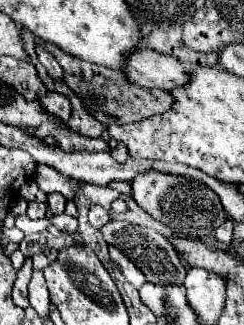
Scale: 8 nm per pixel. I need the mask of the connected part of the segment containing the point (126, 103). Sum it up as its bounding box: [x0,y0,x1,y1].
[39,42,173,126]

